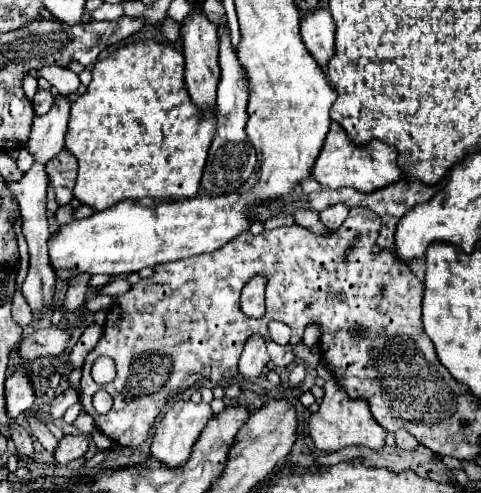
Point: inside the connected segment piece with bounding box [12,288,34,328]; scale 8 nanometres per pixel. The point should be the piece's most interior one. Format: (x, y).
(22, 314)

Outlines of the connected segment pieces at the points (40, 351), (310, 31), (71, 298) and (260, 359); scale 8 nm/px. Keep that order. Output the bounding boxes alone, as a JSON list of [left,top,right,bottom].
[[18,326,74,362],[302,8,334,68],[64,276,90,312],[240,336,270,382]]

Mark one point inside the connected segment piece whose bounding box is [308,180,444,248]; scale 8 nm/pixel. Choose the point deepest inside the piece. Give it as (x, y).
(390, 202)

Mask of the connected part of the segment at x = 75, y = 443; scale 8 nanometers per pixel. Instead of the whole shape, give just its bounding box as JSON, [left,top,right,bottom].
[54,436,90,464]

